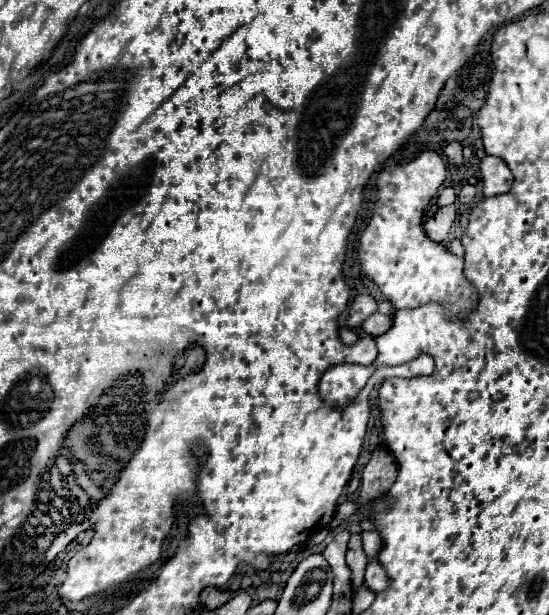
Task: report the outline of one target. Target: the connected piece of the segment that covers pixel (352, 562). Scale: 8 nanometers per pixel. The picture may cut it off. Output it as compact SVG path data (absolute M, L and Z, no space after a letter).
M352 534L348 540L348 550L346 550L346 564L352 570L352 586L358 588L364 584L364 570L368 566L368 556L362 550L362 540L360 534Z

